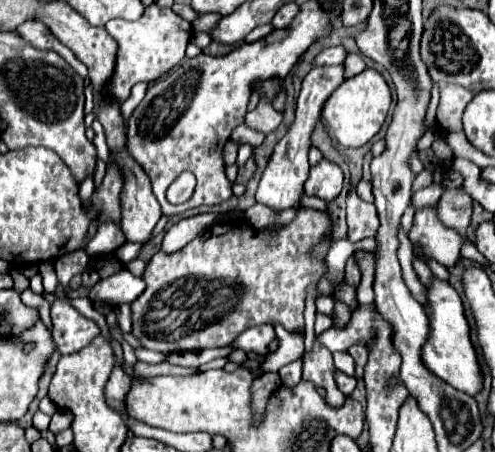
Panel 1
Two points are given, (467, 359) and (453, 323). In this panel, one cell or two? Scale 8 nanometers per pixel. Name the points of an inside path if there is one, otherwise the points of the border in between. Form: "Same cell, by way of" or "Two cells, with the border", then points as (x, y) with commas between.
Same cell, by way of (468, 358)

